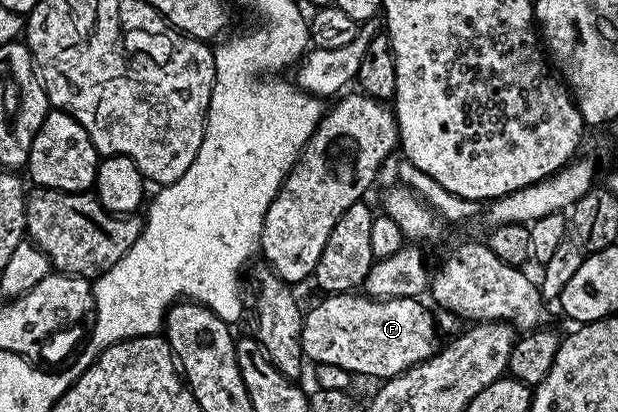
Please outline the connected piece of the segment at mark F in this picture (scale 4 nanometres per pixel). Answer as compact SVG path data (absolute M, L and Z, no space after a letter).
M330 293L322 298L326 299L307 310L302 320L302 354L311 364L340 365L351 376L371 375L385 381L432 358L439 346L435 312L430 312L421 298L375 299L365 293Z

